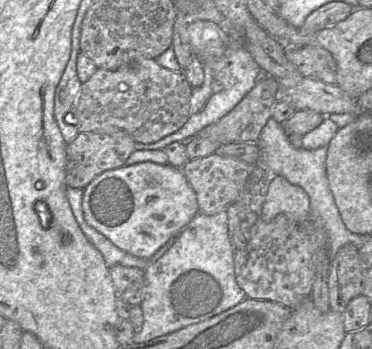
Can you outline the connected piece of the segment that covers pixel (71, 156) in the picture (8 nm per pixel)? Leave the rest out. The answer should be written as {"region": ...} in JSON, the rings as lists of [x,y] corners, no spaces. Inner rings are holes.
{"region":[[[125,131],[79,132],[75,139],[66,145],[66,186],[84,189],[104,171],[124,166],[135,150],[134,139]]]}

